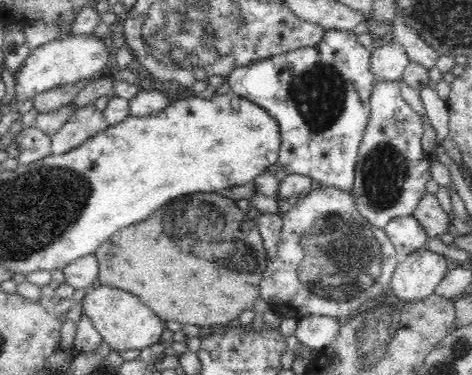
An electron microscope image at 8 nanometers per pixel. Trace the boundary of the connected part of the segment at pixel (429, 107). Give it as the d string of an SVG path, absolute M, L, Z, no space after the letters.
M426 86L422 87L420 92L422 102L424 103L424 109L426 109L426 116L437 134L437 159L443 163L448 163L449 157L441 148L444 139L449 137L450 115L447 101L444 101L444 99L438 95L436 88L432 89L432 87Z

